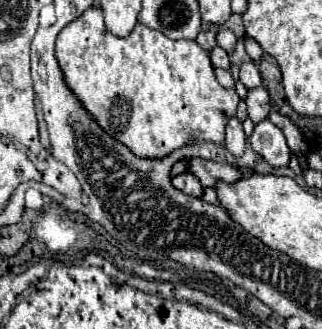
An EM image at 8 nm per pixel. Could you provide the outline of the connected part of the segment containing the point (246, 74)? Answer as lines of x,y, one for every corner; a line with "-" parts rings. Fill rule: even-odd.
246,62
246,64
240,66
240,80
242,80
242,84
244,84
248,90
262,84
260,72
258,72
258,68
256,68
254,62

